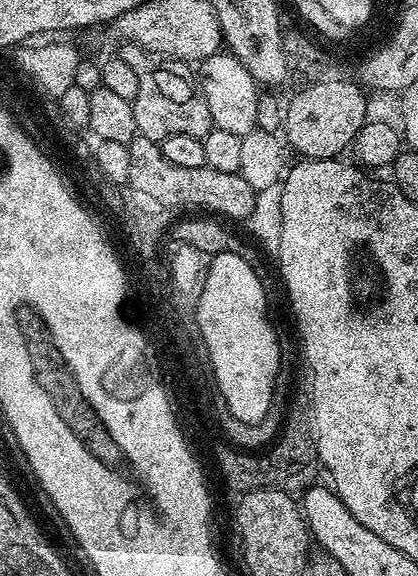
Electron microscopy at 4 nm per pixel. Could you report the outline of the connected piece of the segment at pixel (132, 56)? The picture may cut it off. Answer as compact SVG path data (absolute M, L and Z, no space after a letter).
M128 43L120 47L119 56L123 63L135 67L135 75L139 75L139 95L135 95L132 103L140 136L159 143L167 139L167 135L191 135L204 139L213 130L213 116L194 82L192 85L187 78L169 69L157 69L158 58L150 55L146 49Z

